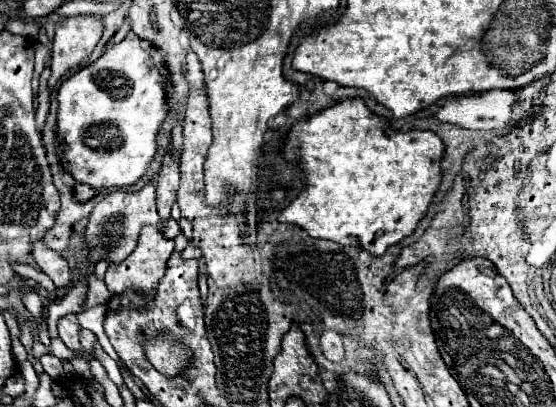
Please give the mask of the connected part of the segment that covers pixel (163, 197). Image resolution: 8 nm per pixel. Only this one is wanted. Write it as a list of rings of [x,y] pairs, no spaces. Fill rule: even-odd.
[[[169,148],[169,154],[165,156],[163,168],[159,172],[159,186],[157,186],[157,210],[159,210],[159,218],[163,224],[171,220],[171,204],[177,202],[177,190],[179,190],[179,164],[171,158],[171,148]]]

